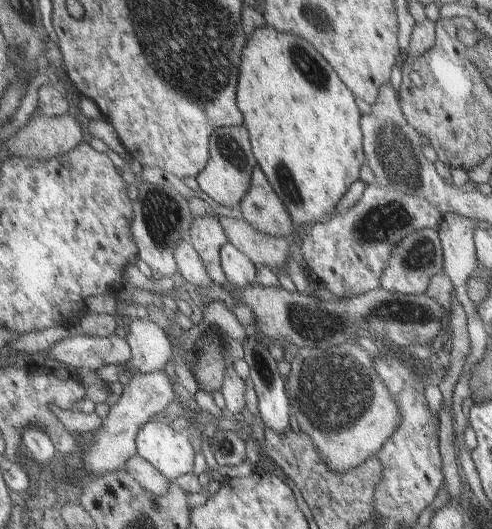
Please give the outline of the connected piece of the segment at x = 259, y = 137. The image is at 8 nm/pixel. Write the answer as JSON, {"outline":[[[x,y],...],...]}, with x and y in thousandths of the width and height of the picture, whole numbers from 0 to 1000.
{"outline":[[[549,45],[518,57],[492,106],[484,200],[500,219],[500,234],[508,234],[514,289],[541,333],[557,340],[551,346],[583,386],[606,442],[614,429],[675,408],[707,355],[728,344],[744,304],[734,240],[738,216],[711,164],[630,78],[598,62],[567,59]]]}

